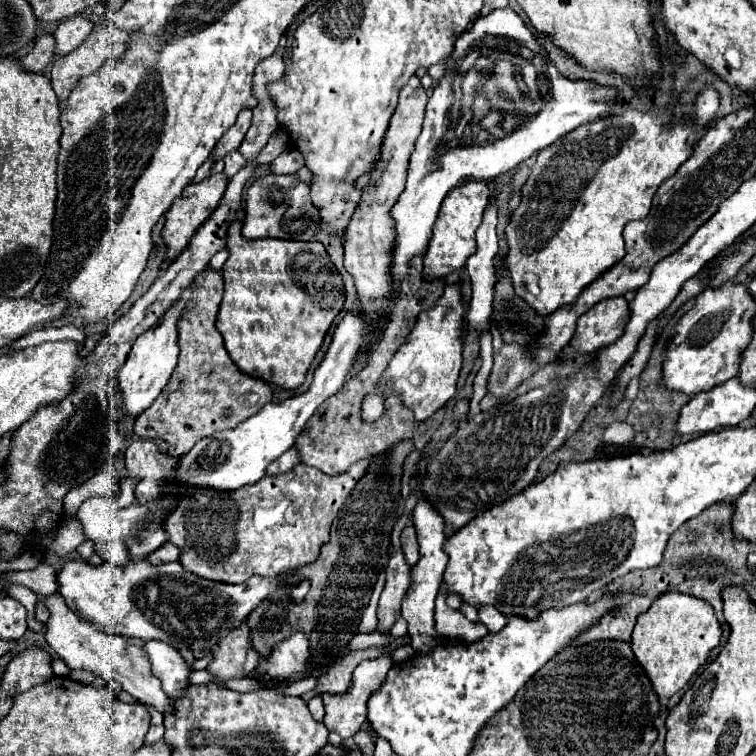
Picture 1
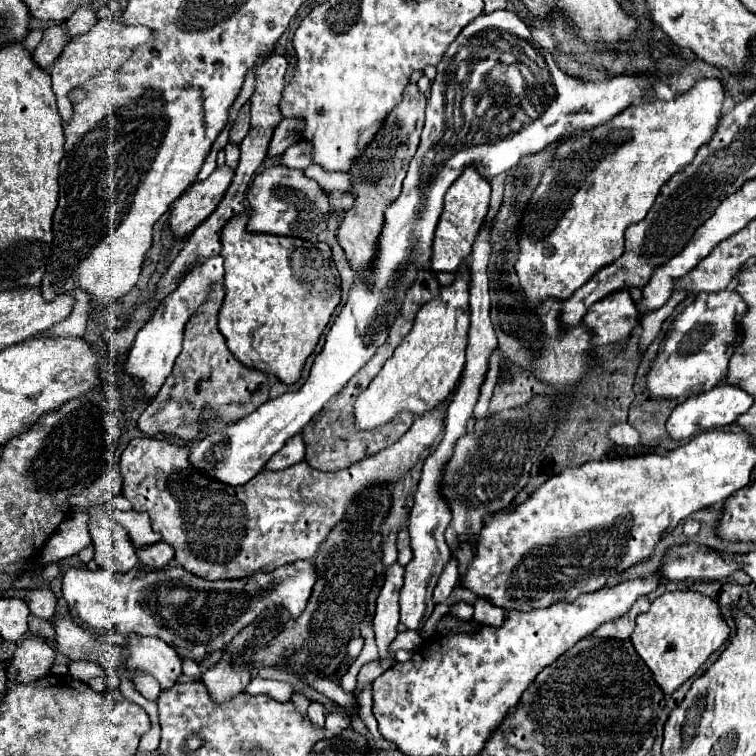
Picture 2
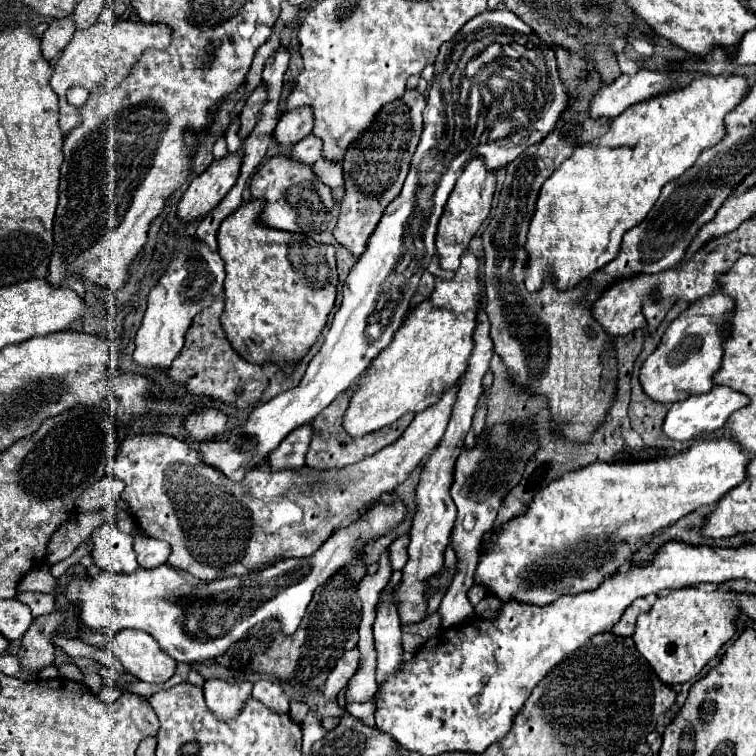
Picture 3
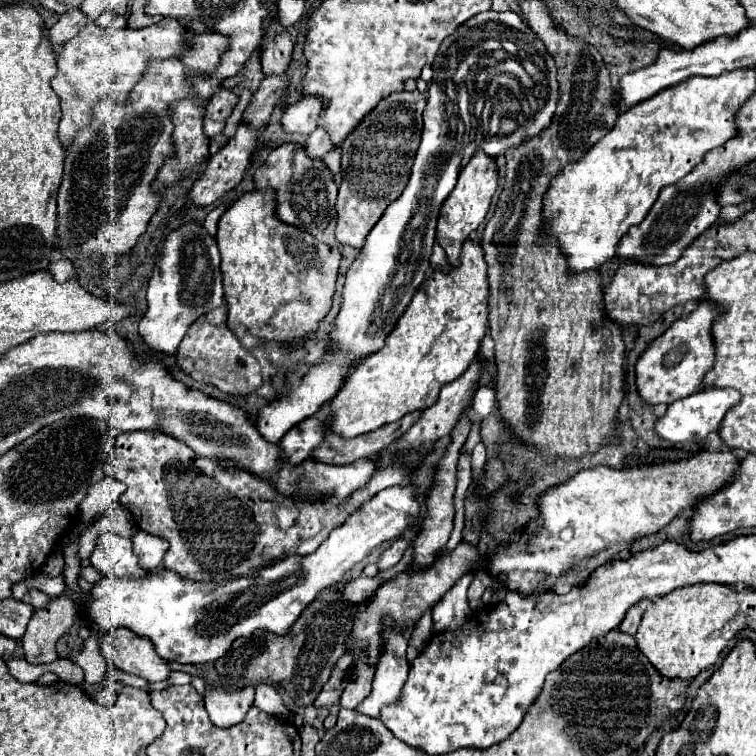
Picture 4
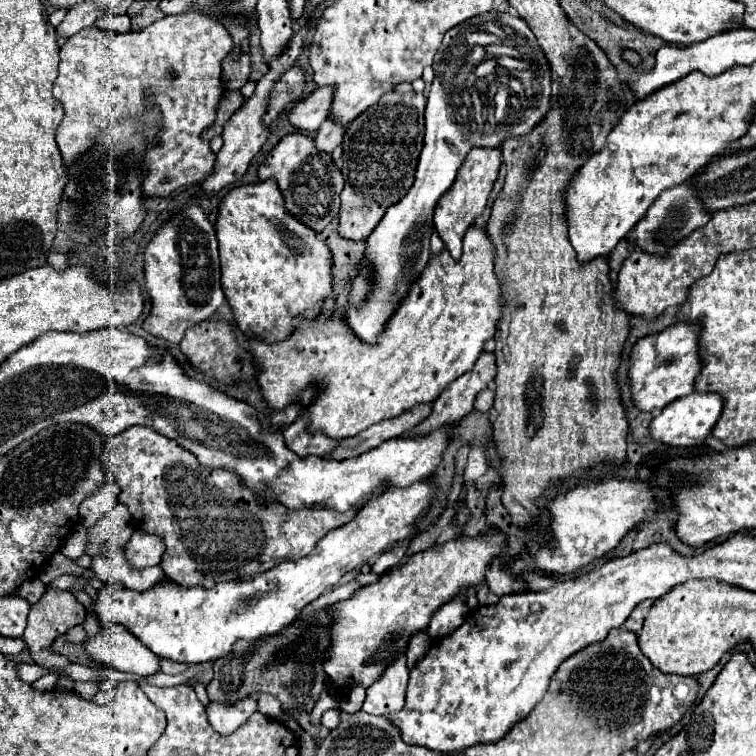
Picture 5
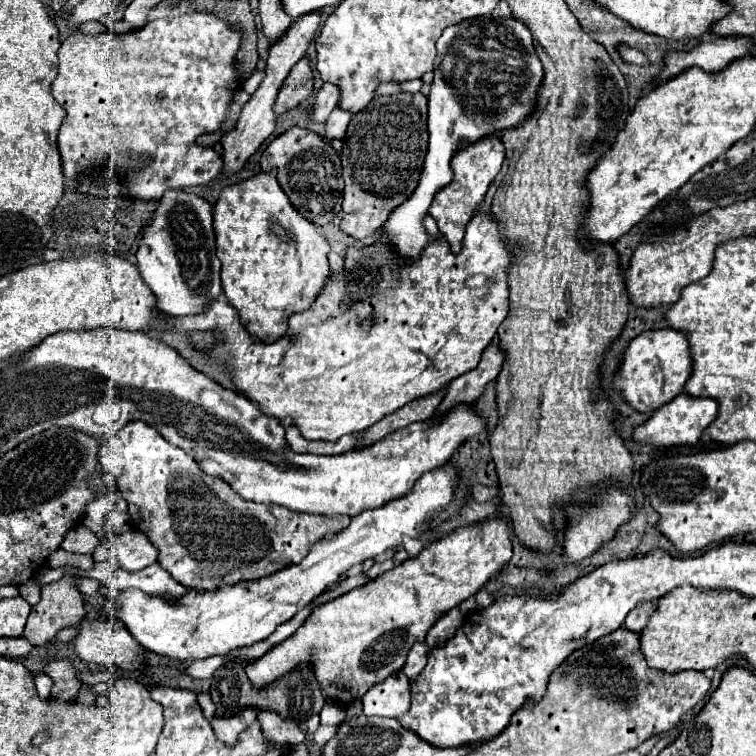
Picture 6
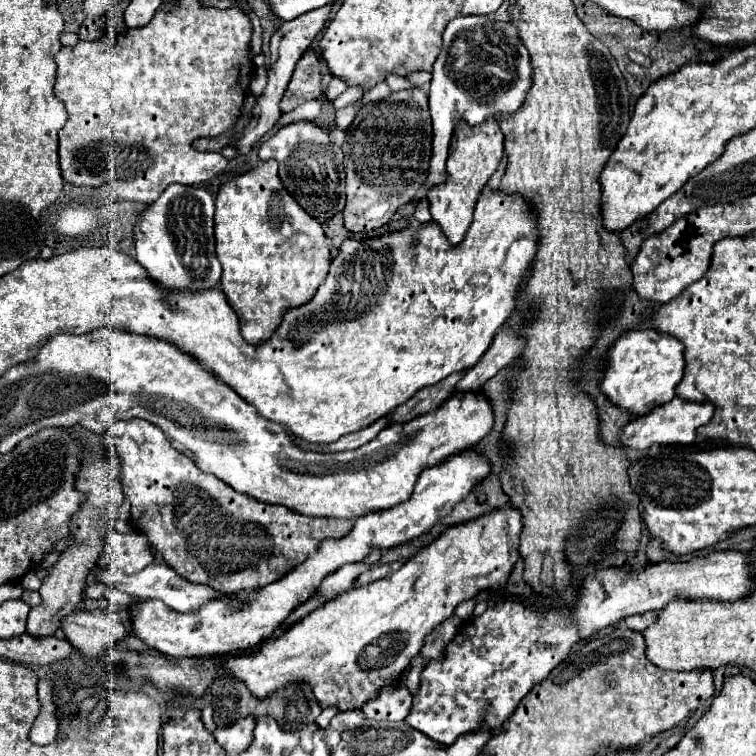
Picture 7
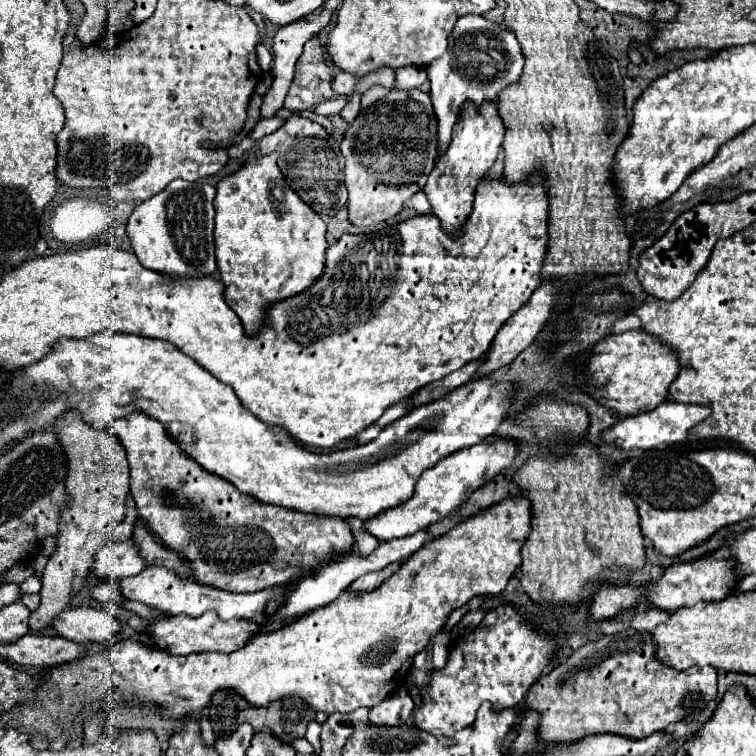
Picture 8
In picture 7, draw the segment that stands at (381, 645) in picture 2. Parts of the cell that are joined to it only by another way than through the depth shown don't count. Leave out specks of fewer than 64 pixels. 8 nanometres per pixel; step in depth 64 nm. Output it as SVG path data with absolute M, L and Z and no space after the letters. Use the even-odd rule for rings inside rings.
M392 684L392 688L384 688L372 704L364 704L364 714L370 720L388 720L388 722L402 722L412 708L412 694L408 692L406 684Z

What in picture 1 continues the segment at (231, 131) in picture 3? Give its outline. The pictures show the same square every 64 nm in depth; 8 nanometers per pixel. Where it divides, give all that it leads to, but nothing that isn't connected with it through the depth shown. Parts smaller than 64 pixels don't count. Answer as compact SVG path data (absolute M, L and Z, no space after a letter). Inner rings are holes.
M234 150L234 152L226 154L224 164L226 164L224 166L224 174L228 176L228 180L232 180L232 176L236 176L236 172L244 166L244 156L238 150Z

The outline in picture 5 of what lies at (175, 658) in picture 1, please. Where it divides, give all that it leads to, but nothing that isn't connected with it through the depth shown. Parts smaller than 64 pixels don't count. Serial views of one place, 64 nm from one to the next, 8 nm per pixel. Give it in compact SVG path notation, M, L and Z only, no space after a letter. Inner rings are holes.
M124 626L102 628L94 638L84 642L84 648L90 658L102 660L122 672L136 676L154 676L160 672L160 658Z

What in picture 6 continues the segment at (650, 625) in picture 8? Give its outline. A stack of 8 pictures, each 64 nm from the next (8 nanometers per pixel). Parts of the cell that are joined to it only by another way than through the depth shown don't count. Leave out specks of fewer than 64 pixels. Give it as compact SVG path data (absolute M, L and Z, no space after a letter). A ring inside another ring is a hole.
M640 604L640 608L634 608L634 610L628 614L624 626L626 626L628 630L632 630L632 632L642 632L642 630L644 630L644 624L646 624L648 618L650 618L650 614L652 614L652 606L650 606L650 604Z

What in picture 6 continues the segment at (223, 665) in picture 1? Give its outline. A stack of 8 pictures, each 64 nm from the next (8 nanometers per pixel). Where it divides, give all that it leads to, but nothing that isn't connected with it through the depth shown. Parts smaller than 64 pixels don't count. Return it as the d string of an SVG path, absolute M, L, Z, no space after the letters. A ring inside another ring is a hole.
M242 708L240 712L224 718L224 716L214 716L212 718L212 728L216 736L220 736L222 742L226 744L236 744L236 738L242 730L246 730L258 716L258 708Z

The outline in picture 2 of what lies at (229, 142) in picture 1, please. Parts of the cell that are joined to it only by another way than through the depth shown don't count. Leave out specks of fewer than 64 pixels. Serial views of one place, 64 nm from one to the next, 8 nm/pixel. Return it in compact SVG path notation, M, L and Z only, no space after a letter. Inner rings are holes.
M246 102L240 112L238 112L238 118L236 122L232 124L230 128L230 136L228 136L228 142L230 144L240 144L244 140L244 136L248 134L250 130L250 102Z

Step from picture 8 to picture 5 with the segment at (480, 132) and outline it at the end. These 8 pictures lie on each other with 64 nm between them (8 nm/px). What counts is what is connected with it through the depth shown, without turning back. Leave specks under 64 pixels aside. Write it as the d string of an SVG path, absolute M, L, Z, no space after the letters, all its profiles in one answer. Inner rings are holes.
M472 148L470 154L464 160L464 166L460 168L460 172L456 176L456 184L452 184L452 188L440 198L440 204L436 206L434 226L436 226L436 232L438 232L440 240L444 242L446 250L452 254L454 260L460 260L460 254L462 254L462 238L464 238L466 230L476 222L476 218L486 208L486 202L488 202L490 192L494 188L494 182L498 178L500 156L502 156L502 150L500 148L494 148L494 150L488 150L488 148Z

